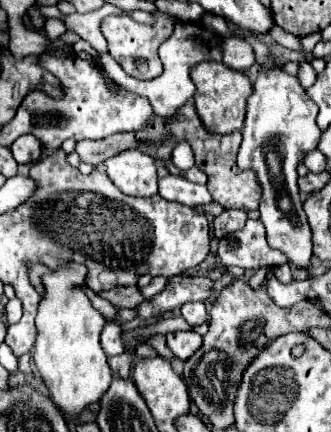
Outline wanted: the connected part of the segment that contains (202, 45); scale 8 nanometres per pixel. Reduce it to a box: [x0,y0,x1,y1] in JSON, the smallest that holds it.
[98,22,222,118]

